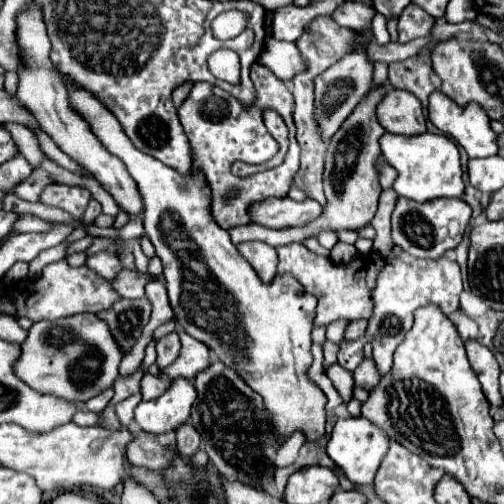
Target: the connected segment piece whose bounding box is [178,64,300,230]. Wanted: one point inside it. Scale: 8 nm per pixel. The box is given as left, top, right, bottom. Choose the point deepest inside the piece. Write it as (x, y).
(220, 132)

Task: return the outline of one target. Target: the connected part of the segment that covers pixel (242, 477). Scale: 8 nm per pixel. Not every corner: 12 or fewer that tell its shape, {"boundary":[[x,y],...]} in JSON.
{"boundary":[[234,366],[194,378],[192,424],[226,478],[266,490],[280,448]]}

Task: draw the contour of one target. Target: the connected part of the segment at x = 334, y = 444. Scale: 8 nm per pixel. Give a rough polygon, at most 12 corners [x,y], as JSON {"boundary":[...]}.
{"boundary":[[364,418],[336,422],[326,454],[354,486],[372,484],[388,434]]}

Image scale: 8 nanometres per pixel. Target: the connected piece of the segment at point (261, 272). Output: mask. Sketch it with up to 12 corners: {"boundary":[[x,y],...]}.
{"boundary":[[244,242],[238,252],[262,282],[276,276],[276,250],[264,242]]}

